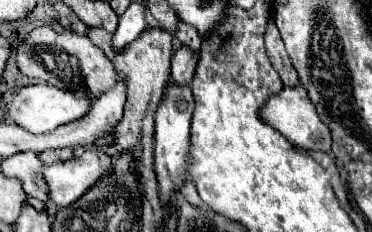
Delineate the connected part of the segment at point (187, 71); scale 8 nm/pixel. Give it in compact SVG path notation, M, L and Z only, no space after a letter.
M183 45L171 59L171 79L177 83L191 83L197 67L197 55L191 47Z

